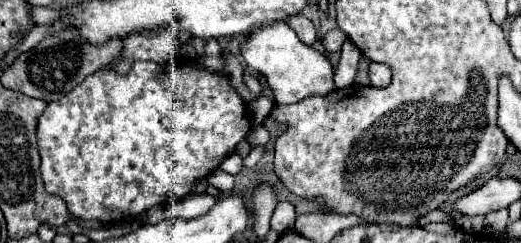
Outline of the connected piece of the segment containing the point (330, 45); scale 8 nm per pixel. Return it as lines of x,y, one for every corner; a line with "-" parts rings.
333,29
333,31
329,31
325,37
323,37
323,47
325,47
325,51
329,51
329,53
335,53
335,51
339,51
341,49
341,45
345,43
345,33
341,31
341,29

